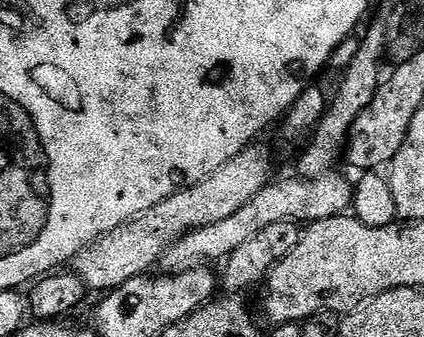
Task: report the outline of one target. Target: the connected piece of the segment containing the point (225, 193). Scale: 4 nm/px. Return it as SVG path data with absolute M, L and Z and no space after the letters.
M251 144L245 146L228 164L216 168L212 176L200 180L195 186L186 186L177 190L172 196L160 200L160 204L152 204L144 212L140 212L132 220L120 224L120 228L112 228L112 232L104 232L92 244L80 248L80 252L72 260L73 273L86 285L87 291L115 290L133 278L141 278L161 259L164 251L185 234L204 228L208 224L220 224L220 220L228 220L256 196L272 181L274 174L274 158L266 146Z

